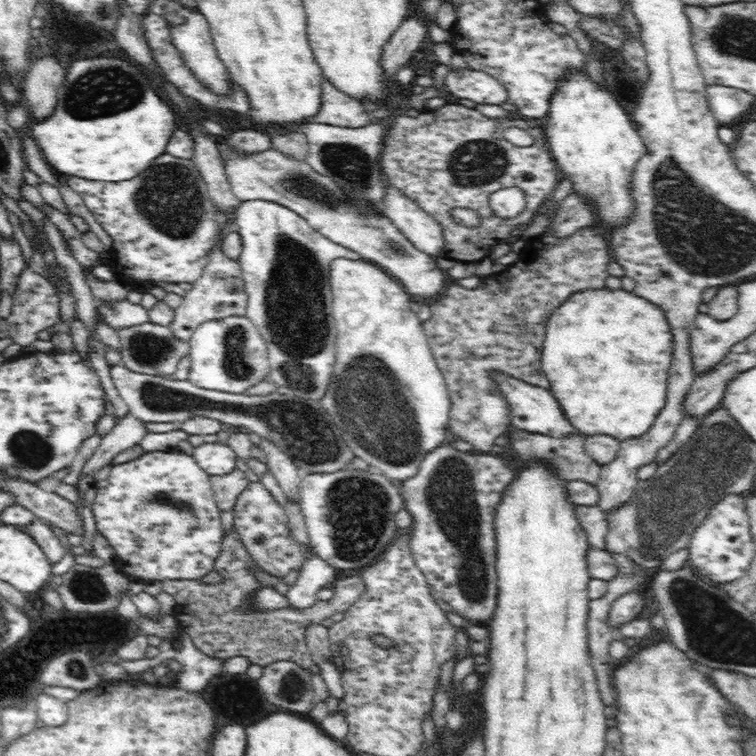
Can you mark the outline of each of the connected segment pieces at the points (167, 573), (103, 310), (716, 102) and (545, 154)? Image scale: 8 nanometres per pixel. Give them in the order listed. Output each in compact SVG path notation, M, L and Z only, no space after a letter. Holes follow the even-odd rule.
M177 449L166 451L144 451L133 460L115 465L112 464L108 477L96 481L95 488L96 496L94 496L94 502L91 504L91 513L96 523L97 534L101 534L106 538L106 542L108 542L112 547L112 550L114 550L112 563L124 575L127 575L132 580L138 581L193 581L216 567L216 558L221 552L221 544L224 539L222 525L220 524L221 510L217 507L209 474L205 470L202 470L202 467L198 466L198 463L190 455Z
M126 298L113 301L98 301L95 309L99 320L114 330L144 324L149 318L147 310L140 304L133 304Z
M720 85L707 86L707 101L710 113L724 123L740 118L750 106L755 106L752 94Z
M446 103L437 109L420 112L416 117L400 115L391 120L388 128L384 128L381 167L394 188L400 189L406 196L413 198L424 211L432 215L442 227L444 237L444 253L446 258L452 260L470 260L464 254L472 256L470 244L476 248L488 248L490 240L504 240L511 232L520 226L525 228L530 222L532 212L550 196L558 184L558 166L554 165L554 157L547 146L547 136L541 127L530 128L525 118L496 117L489 118L480 113L476 107L466 107L460 103ZM506 128L522 128L533 138L530 146L515 146L504 137ZM501 188L518 188L522 190L525 198L525 209L512 220L488 220L488 194ZM450 208L472 208L478 212L481 221L478 226L466 227L454 223L448 214Z

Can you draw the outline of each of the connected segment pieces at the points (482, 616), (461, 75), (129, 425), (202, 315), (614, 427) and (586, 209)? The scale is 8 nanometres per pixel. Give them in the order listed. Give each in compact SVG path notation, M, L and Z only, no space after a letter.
M446 443L422 458L418 472L405 481L399 481L398 486L402 486L400 492L404 498L404 508L412 514L412 524L405 529L409 535L407 547L418 570L425 575L429 589L446 604L450 604L450 608L460 618L472 624L485 624L497 605L493 518L497 502L502 500L502 494L505 493L506 486L510 486L510 481L514 480L515 473L500 457L496 468L494 454L492 468L488 468L486 460L482 460L482 464L478 466L476 456L488 456L488 453L458 451Z
M452 66L444 78L443 86L458 99L468 98L475 104L507 102L506 89L501 82L484 71L470 67Z
M127 413L123 418L119 418L114 429L100 439L93 454L84 462L79 478L91 476L98 472L98 470L110 464L116 454L138 444L147 433L148 431L144 429L142 421L130 413Z
M221 241L214 251L209 253L208 262L200 278L193 282L192 289L186 291L181 304L173 310L172 320L167 324L172 336L187 342L194 331L205 320L219 319L225 316L245 316L247 294L244 290L240 265L236 260L230 260L221 252Z
M620 286L572 292L549 314L545 324L541 364L550 391L558 399L568 422L582 434L610 434L618 441L640 437L650 430L666 406L673 334L658 305Z
M578 193L569 194L561 200L551 224L558 237L571 235L579 228L594 224L594 209L590 209L590 201L584 201Z

